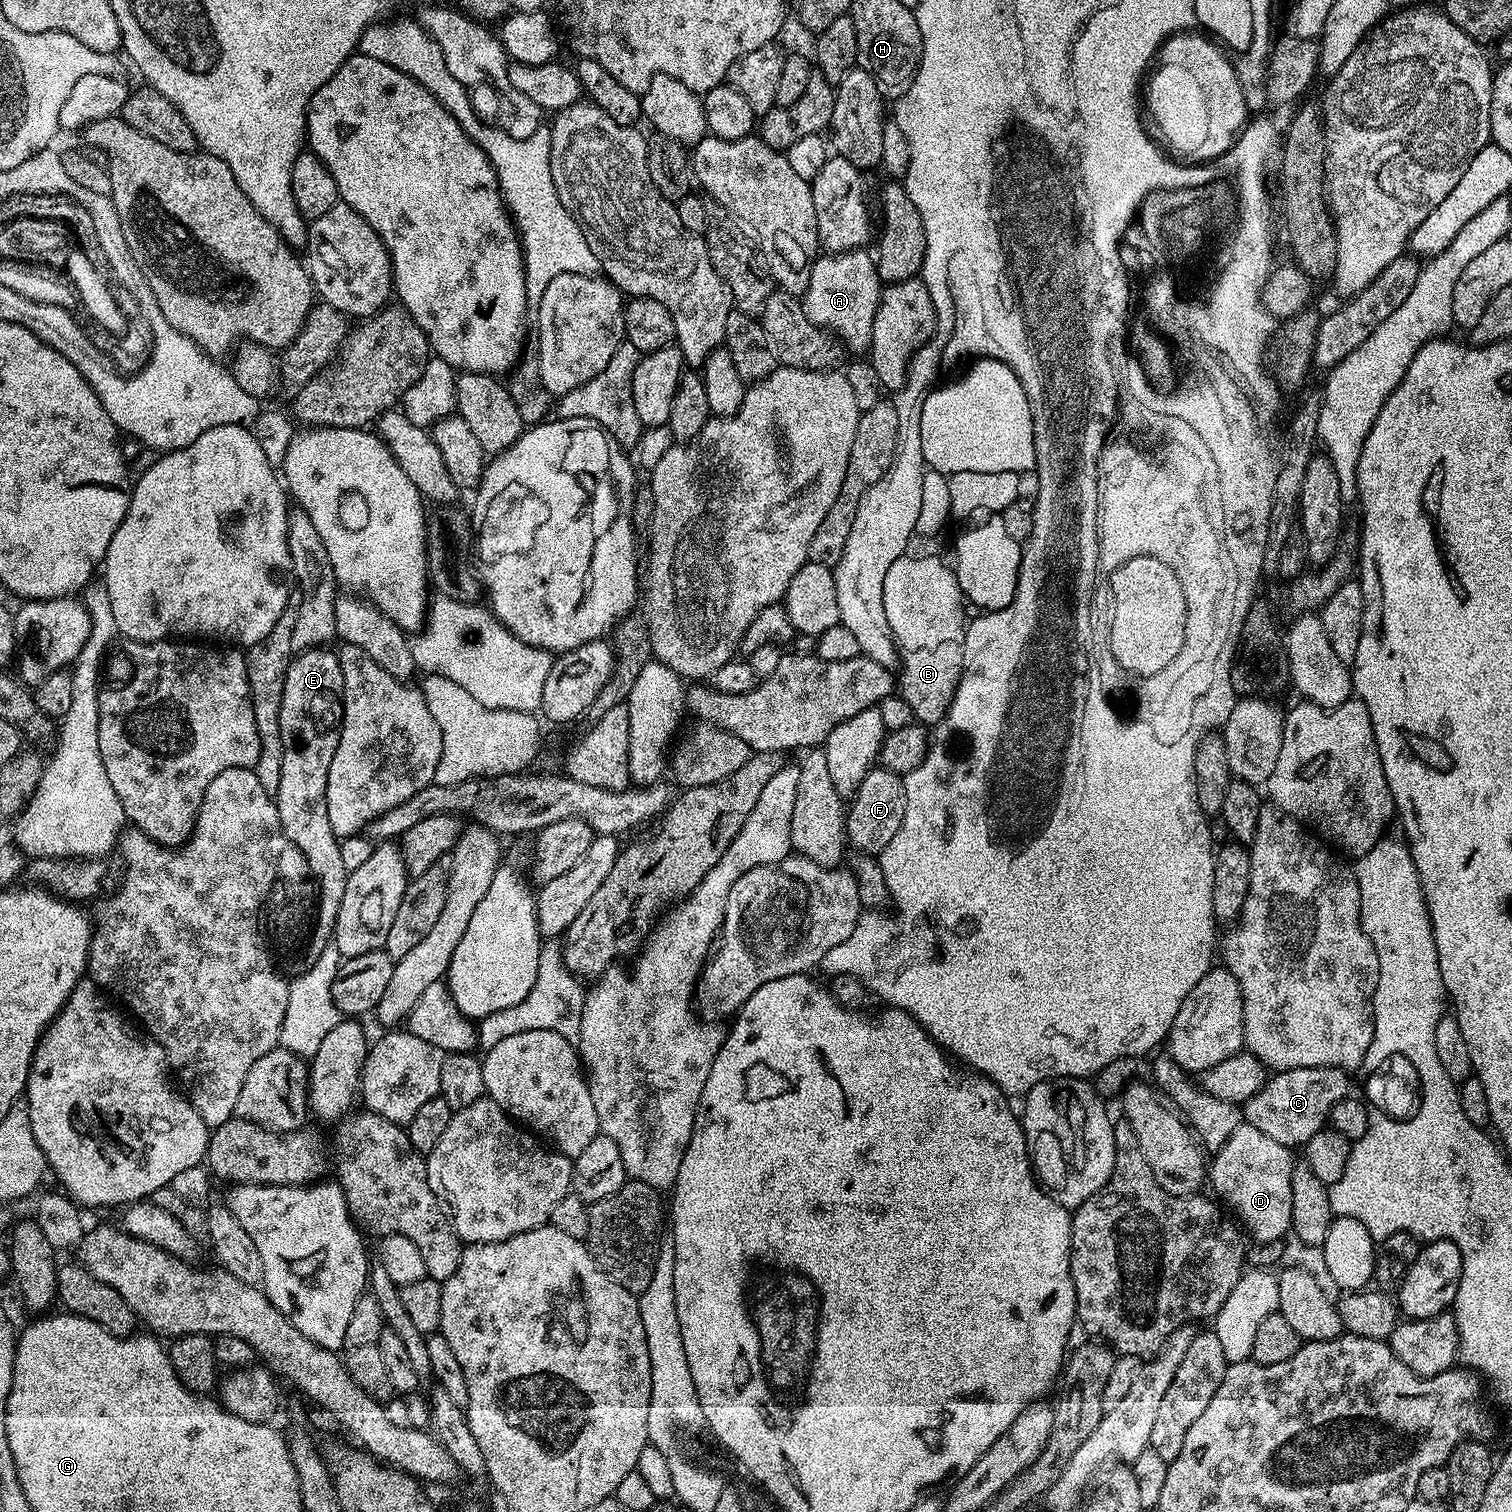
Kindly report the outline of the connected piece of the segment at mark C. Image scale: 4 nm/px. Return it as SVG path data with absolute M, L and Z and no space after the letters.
M1291 1068L1269 1075L1268 1081L1242 1106L1243 1123L1262 1130L1274 1142L1299 1149L1329 1123L1334 1106L1349 1095L1349 1073L1342 1068Z

